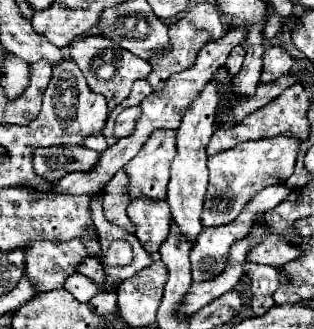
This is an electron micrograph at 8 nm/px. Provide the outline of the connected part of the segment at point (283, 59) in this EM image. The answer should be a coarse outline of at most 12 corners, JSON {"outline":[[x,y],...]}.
{"outline":[[272,46],[264,52],[262,82],[272,82],[292,68],[290,54]]}

